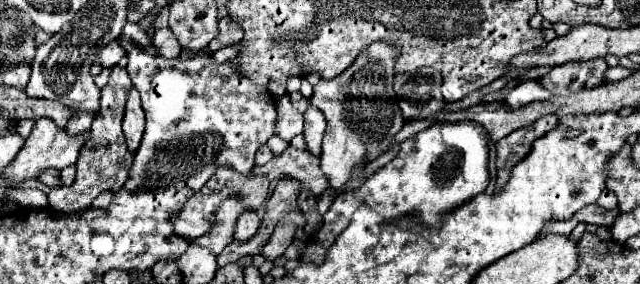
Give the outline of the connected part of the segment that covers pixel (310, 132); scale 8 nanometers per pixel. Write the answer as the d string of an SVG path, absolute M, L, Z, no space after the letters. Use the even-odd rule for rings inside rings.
M309 106L305 112L305 128L303 128L303 136L305 136L309 154L313 154L313 156L321 154L323 132L325 132L325 116L319 114L319 110L315 106Z

